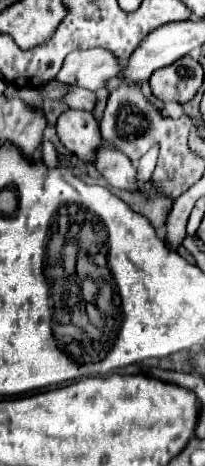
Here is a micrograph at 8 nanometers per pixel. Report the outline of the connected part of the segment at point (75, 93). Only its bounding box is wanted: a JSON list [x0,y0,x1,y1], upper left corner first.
[61,85,97,111]

